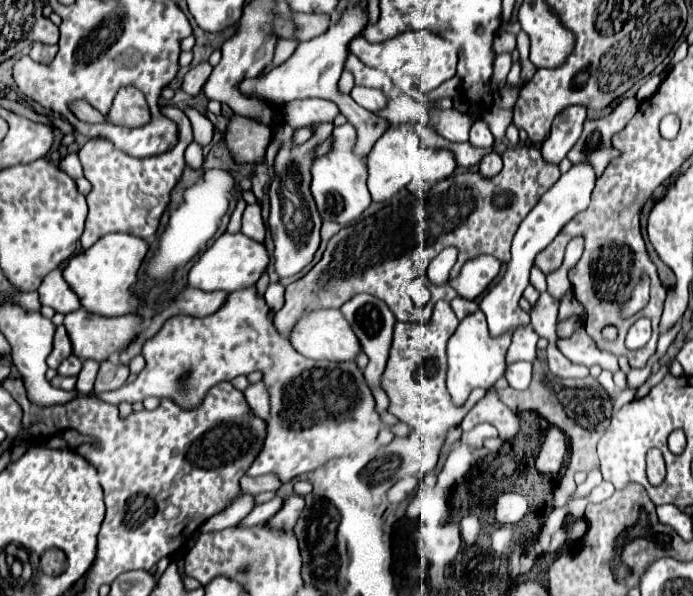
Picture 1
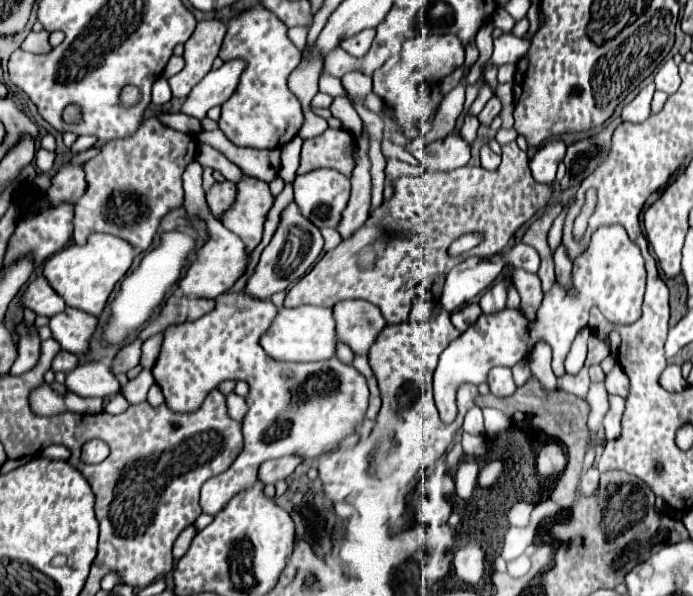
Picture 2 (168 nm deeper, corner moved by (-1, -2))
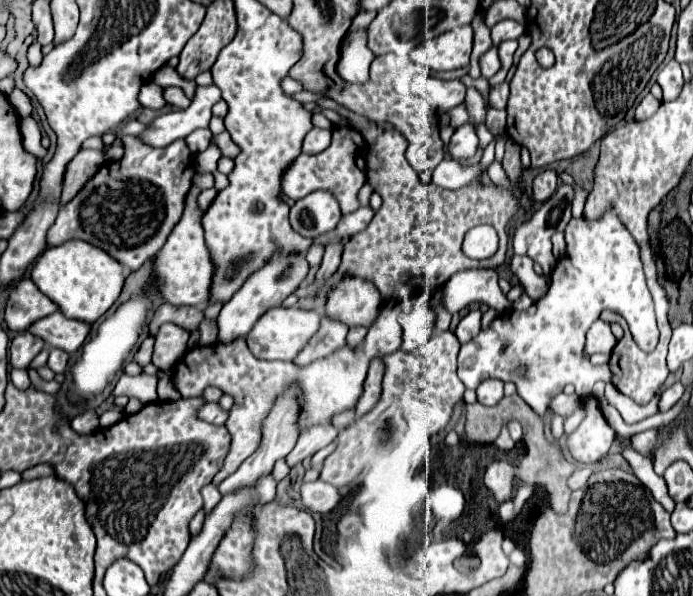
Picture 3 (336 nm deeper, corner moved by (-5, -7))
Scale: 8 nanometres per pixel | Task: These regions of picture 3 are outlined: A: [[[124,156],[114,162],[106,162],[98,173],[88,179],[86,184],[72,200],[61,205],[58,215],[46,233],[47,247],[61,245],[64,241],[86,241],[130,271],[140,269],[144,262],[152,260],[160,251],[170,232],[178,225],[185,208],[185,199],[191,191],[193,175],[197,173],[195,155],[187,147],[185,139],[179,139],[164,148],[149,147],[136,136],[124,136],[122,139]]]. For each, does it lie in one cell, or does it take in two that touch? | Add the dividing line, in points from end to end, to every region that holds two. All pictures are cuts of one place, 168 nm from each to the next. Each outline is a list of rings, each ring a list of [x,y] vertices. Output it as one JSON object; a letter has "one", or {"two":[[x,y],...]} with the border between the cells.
{"A":"one"}

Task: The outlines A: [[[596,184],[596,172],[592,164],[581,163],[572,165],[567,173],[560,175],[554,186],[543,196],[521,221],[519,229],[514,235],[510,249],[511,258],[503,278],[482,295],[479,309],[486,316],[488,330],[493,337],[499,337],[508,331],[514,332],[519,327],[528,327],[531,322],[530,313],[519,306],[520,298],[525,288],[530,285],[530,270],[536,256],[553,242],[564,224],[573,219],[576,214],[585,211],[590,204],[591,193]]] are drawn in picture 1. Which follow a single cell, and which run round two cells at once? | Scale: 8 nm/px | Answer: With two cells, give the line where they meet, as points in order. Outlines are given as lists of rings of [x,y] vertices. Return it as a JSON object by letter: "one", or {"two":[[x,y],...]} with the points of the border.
{"A":"one"}

